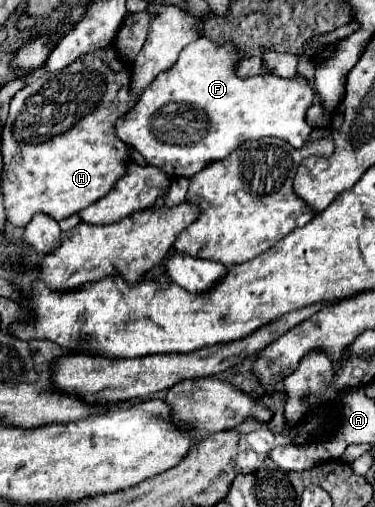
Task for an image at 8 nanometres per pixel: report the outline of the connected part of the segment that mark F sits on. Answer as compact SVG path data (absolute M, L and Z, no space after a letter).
M206 38L190 42L178 56L178 62L160 72L154 82L144 90L138 104L126 114L126 120L118 120L116 134L126 146L138 150L150 166L166 170L168 176L190 178L214 160L226 158L234 148L246 140L258 140L266 136L276 136L290 142L294 148L304 146L310 126L306 124L306 110L312 106L314 92L306 78L296 76L294 80L284 80L278 76L252 76L238 78L234 74L238 54L230 42L216 44Z

